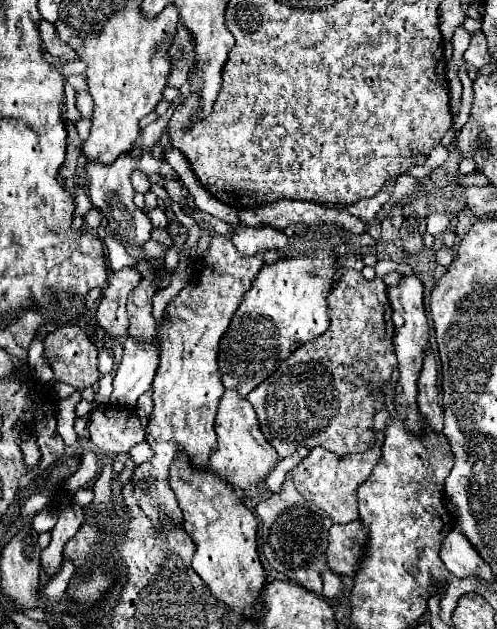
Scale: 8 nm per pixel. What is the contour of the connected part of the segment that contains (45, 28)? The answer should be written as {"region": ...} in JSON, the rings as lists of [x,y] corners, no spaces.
{"region":[[[41,21],[41,23],[39,23],[39,31],[41,31],[41,41],[43,41],[43,47],[45,47],[47,53],[51,53],[51,55],[55,55],[55,57],[63,57],[63,59],[67,59],[67,61],[79,59],[79,57],[77,57],[77,51],[75,51],[73,47],[69,47],[69,43],[57,39],[59,35],[57,35],[57,29],[55,29],[53,23]]]}

